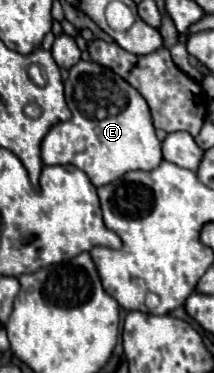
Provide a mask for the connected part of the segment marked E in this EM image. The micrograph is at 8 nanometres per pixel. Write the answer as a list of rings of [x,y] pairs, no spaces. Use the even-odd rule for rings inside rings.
[[[80,60],[68,70],[68,80],[64,82],[64,94],[66,94],[66,104],[72,112],[72,118],[66,122],[54,124],[50,132],[44,136],[42,146],[40,146],[44,164],[48,166],[50,164],[72,164],[80,168],[94,186],[104,186],[120,178],[124,172],[154,170],[162,162],[160,140],[156,138],[146,100],[140,96],[136,88],[132,88],[124,78],[114,74],[110,68],[100,66],[92,60]]]

